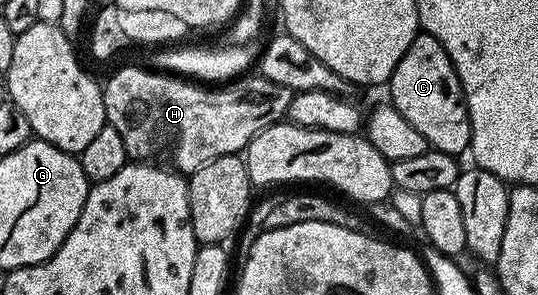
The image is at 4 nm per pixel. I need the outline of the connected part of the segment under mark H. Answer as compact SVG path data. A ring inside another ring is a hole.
M120 68L108 81L103 81L104 118L107 127L122 134L129 161L159 162L181 174L197 172L201 166L219 156L243 153L253 136L268 127L271 120L280 122L287 117L294 95L292 89L277 84L271 85L259 74L249 75L245 84L232 82L227 86L213 87L216 89L211 92L208 89L211 87L201 86L160 70L151 71L147 72L144 68Z

